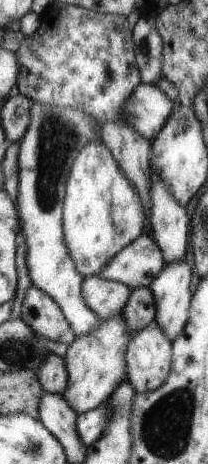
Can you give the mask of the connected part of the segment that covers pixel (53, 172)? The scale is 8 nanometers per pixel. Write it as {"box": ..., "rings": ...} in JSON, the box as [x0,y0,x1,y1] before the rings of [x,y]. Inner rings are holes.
{"box":[16,101,101,336],"rings":[[[32,101],[29,108],[29,123],[19,140],[17,155],[17,180],[16,180],[16,210],[19,220],[20,237],[23,237],[25,246],[25,265],[27,276],[31,286],[45,292],[62,311],[68,326],[75,336],[85,335],[92,331],[101,319],[85,303],[81,293],[83,277],[76,270],[71,256],[68,254],[63,239],[61,216],[62,201],[65,191],[66,177],[77,152],[87,143],[100,140],[98,131],[95,129],[95,120],[87,117],[80,110],[70,107],[55,107],[53,104],[37,103]]]}

